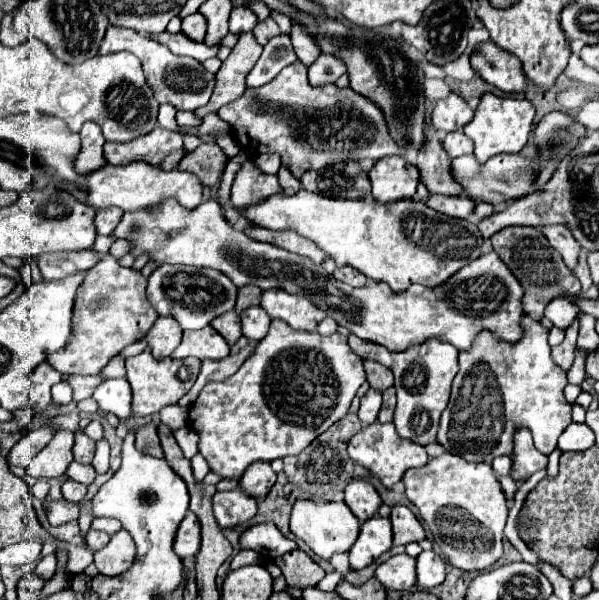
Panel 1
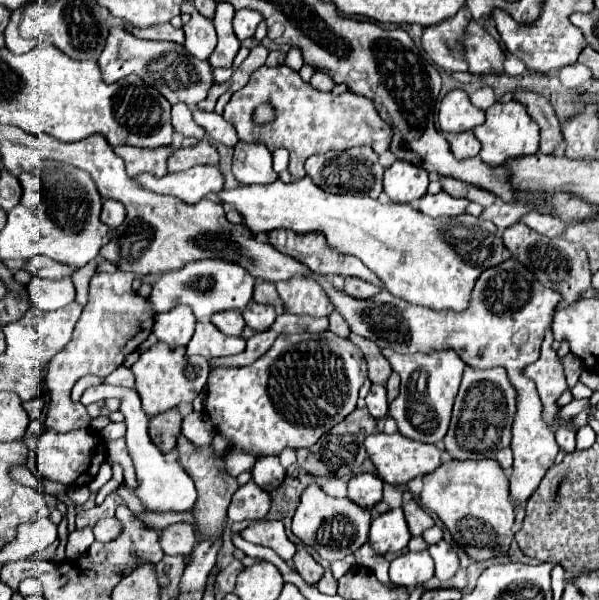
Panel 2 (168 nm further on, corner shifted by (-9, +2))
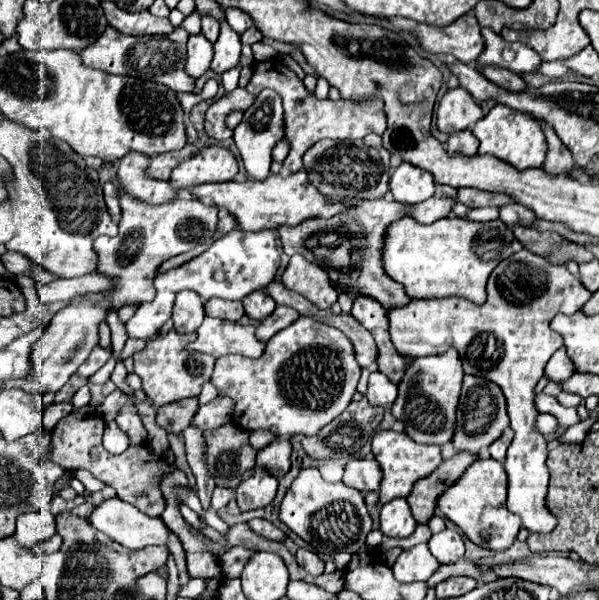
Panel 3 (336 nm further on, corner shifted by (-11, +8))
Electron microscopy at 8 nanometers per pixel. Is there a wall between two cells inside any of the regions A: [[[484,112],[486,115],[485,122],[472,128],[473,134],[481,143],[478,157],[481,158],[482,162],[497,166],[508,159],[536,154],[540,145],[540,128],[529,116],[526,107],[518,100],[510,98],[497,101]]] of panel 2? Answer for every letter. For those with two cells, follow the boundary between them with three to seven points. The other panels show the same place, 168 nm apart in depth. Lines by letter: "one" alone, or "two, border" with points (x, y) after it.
A: one

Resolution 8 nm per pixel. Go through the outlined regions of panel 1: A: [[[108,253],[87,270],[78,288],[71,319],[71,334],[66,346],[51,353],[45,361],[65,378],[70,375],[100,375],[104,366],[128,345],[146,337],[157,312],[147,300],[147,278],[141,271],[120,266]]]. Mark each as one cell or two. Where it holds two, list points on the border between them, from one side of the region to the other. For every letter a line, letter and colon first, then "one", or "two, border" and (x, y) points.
A: one

